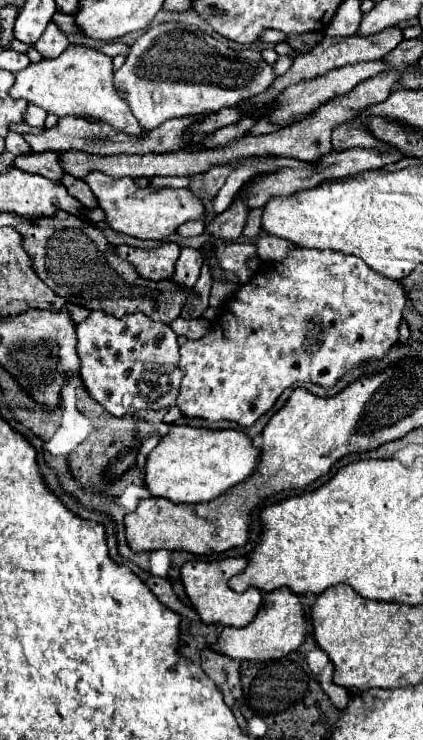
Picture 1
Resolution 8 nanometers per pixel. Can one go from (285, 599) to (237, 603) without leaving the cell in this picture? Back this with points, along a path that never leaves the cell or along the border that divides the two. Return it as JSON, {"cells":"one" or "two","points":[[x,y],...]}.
{"cells":"two","points":[[224,627],[245,628],[245,626],[251,624],[262,610],[264,592]]}

